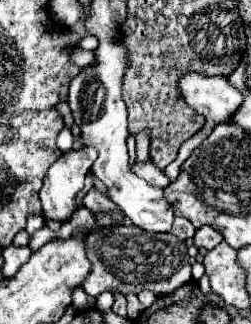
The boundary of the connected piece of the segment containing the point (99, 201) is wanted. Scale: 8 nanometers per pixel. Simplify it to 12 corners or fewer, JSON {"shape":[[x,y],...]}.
{"shape":[[90,188],[82,200],[92,214],[116,210],[114,202],[98,188]]}

